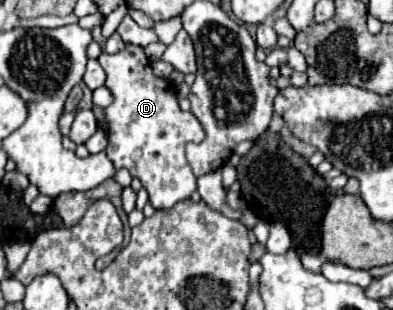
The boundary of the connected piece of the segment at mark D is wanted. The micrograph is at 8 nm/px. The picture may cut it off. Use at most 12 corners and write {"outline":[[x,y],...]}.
{"outline":[[141,47],[99,63],[107,157],[155,209],[189,199],[205,133]]}

